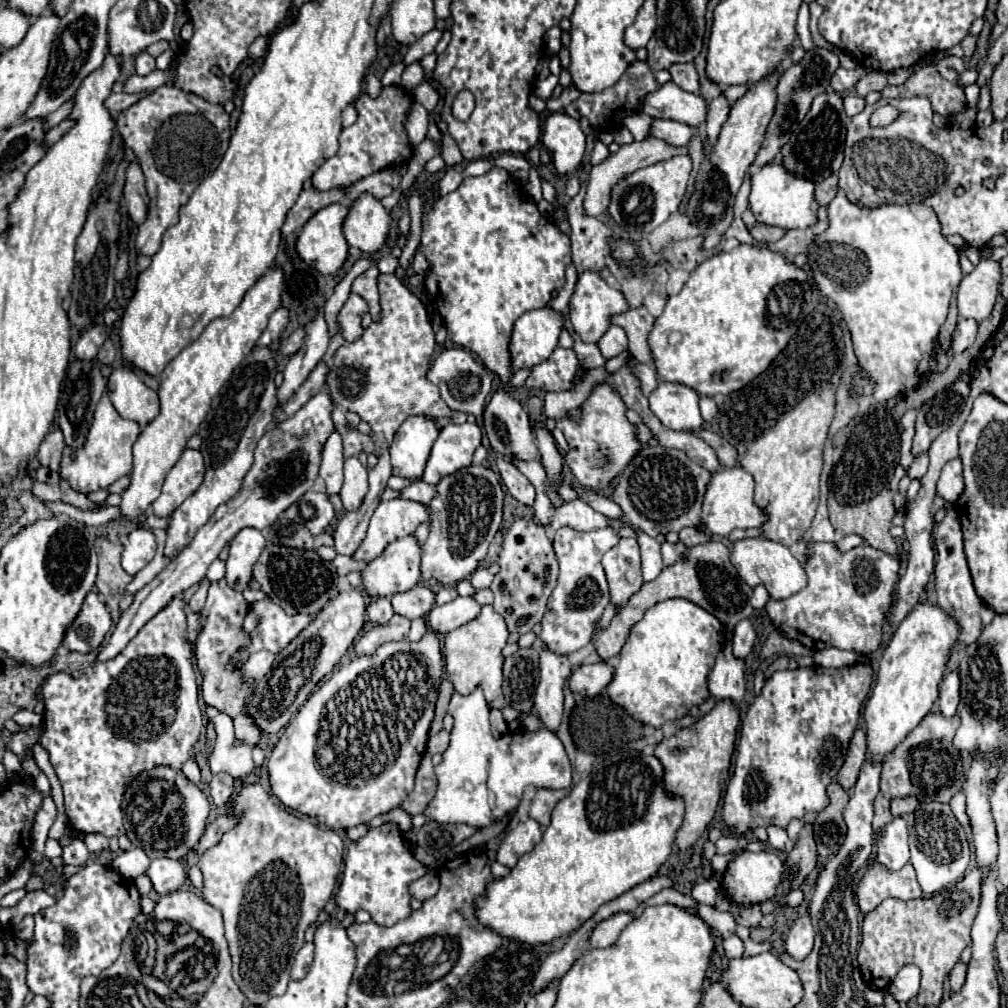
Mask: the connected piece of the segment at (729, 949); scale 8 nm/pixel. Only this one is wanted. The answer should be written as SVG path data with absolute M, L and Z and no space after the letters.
M711 925L709 927L713 935L722 941L726 959L739 958L743 955L744 943L736 934L728 939L724 939L714 927Z

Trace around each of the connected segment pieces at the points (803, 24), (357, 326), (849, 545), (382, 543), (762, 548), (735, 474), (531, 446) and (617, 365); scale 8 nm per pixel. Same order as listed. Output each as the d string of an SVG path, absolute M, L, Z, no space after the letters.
M802 2L802 6L800 6L800 14L798 14L798 22L796 22L796 34L798 34L800 44L804 46L804 50L814 48L814 42L812 42L812 38L810 38L810 30L808 30L808 18L810 18L810 14L808 14L808 4Z
M350 294L342 310L338 312L338 330L344 336L344 340L358 340L362 336L362 314L366 312L366 300L358 294Z
M852 534L852 536L842 536L840 540L836 540L836 548L838 548L840 552L848 552L848 550L860 546L862 542L864 542L864 540L862 540L860 536L856 536L856 534Z
M402 498L380 502L370 518L368 532L366 532L364 540L358 544L352 558L364 560L364 562L374 560L396 538L414 534L414 530L422 522L426 522L424 504L418 504L412 500L402 500Z
M764 538L738 540L732 546L732 564L736 566L740 578L748 586L764 584L768 594L774 600L788 598L788 596L800 592L808 584L808 578L806 578L806 572L804 572L804 566L800 564L800 560L794 558L786 546L782 546L778 542L772 542L772 540L764 540Z
M740 466L734 468L720 468L712 472L712 478L706 486L706 494L702 500L702 526L716 534L716 536L728 536L736 528L758 528L766 514L754 504L754 478Z
M496 390L492 400L488 402L488 406L484 410L484 430L490 440L490 446L498 454L516 456L520 460L536 460L538 458L538 448L536 448L536 442L534 442L534 436L530 430L528 412L520 404L520 400L516 400L508 390Z
M626 349L622 354L609 359L605 364L605 369L611 374L617 372L626 363L626 358L629 354L629 350Z

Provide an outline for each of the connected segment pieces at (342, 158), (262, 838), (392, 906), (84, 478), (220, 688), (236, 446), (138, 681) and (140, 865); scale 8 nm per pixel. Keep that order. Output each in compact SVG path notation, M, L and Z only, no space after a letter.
M400 86L382 88L382 94L374 100L368 94L362 94L354 102L354 108L358 112L358 120L350 128L342 130L338 154L328 158L312 174L312 186L316 190L326 190L326 188L342 186L342 184L354 184L360 178L370 176L378 170L408 162L412 158L412 148L410 148L408 138L404 134L404 122L406 122L410 104L412 104L410 92Z
M256 782L242 784L226 812L236 814L240 820L198 860L198 868L202 870L204 878L202 898L214 904L224 916L224 932L230 944L234 982L248 998L248 1004L264 1006L272 996L286 992L290 982L290 966L296 952L304 944L304 930L316 922L320 910L332 898L342 866L344 842L334 830L312 824L308 818L300 818L276 804L272 796Z
M386 822L380 828L372 828L364 838L348 846L348 854L344 858L342 884L338 886L336 894L336 906L346 912L366 910L378 924L396 924L412 912L408 884L424 876L426 872L428 868L418 862L406 846L400 828Z
M102 396L100 402L96 404L94 420L86 434L84 444L76 450L72 450L70 446L64 446L62 462L60 462L60 476L68 480L68 484L76 492L82 492L82 494L110 486L118 478L126 476L126 472L130 472L130 448L134 440L138 438L138 432L140 432L140 426L132 420L124 420L122 416L118 416L108 396Z
M224 578L218 582L212 582L208 588L206 606L200 612L200 628L202 630L196 640L194 650L196 650L198 668L202 672L204 702L210 706L216 706L220 712L226 712L228 716L232 716L236 736L240 740L246 740L254 748L254 746L258 746L260 732L258 732L258 728L254 728L252 718L244 712L244 704L252 696L252 688L244 680L238 680L238 668L226 668L226 664L230 664L230 656L234 652L238 652L238 648L242 648L242 644L250 642L250 636L242 632L242 622L244 622L246 614L248 614L248 602L244 600L244 596L240 592L234 592L226 584Z
M254 348L232 372L228 382L222 386L220 394L212 400L210 412L202 420L198 428L198 436L202 438L200 452L204 456L206 474L200 488L186 498L172 514L168 526L168 540L166 540L166 556L178 554L190 540L194 532L206 524L206 520L214 514L218 504L224 504L238 492L238 484L242 484L242 476L250 470L254 444L262 438L268 424L272 422L272 412L278 404L276 386L274 386L274 372L276 362L274 354L268 348Z
M180 596L172 598L168 602L168 606L164 606L154 618L150 618L140 630L138 634L130 640L130 644L124 648L122 654L118 654L114 660L102 662L92 666L86 674L82 674L80 678L72 678L70 674L52 674L48 678L48 682L44 684L44 734L40 738L40 744L48 750L50 754L50 764L54 766L58 780L62 784L62 792L64 792L64 804L66 804L66 816L70 822L70 828L74 828L80 834L90 834L90 832L98 832L104 836L120 836L124 834L124 824L122 824L122 812L120 812L120 802L122 802L122 794L126 790L126 784L140 774L142 770L150 770L158 764L166 764L170 768L182 768L182 764L188 760L192 746L196 744L200 730L202 730L202 710L198 704L198 684L196 684L196 674L194 674L194 666L192 666L192 646L186 638L186 612L184 612L184 600Z
M130 848L126 852L120 852L110 862L110 866L116 872L120 872L122 876L126 876L130 880L134 880L136 876L144 874L146 868L148 868L148 864L150 864L150 858L144 856L144 850L142 848Z

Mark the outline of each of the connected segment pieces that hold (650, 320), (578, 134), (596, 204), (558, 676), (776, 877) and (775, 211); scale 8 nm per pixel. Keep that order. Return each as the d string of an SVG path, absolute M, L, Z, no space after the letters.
M628 308L622 314L614 314L610 318L610 324L616 324L620 328L624 328L628 340L630 340L630 352L634 354L636 360L642 360L644 364L652 364L652 356L650 356L650 346L648 346L648 332L654 326L654 316L644 308Z
M552 112L542 124L542 144L552 152L560 174L574 174L586 150L586 136L576 118L564 112Z
M644 138L640 142L632 142L632 144L624 144L620 146L620 150L616 154L610 154L606 160L602 160L600 164L592 166L590 170L590 180L588 180L588 192L586 192L586 212L590 212L590 216L600 216L604 214L608 208L608 200L610 200L610 188L622 180L622 176L626 176L626 172L634 172L638 168L644 168L644 166L650 166L650 164L656 164L656 162L662 162L662 160L668 160L672 156L678 156L678 154L686 154L688 150L686 148L676 148L676 146L670 146L666 144L664 140L658 140L658 138Z
M542 646L540 652L540 682L536 686L534 710L542 718L548 730L558 728L564 708L564 684L572 672L572 666L566 656L552 652L548 646Z
M742 850L734 860L728 862L726 874L724 874L720 886L726 894L726 898L734 904L740 904L740 906L760 904L760 902L766 902L766 900L774 898L776 888L782 882L784 870L786 870L786 866L776 852L748 852L748 850Z
M772 162L762 166L752 176L752 192L750 192L750 210L760 224L778 226L782 230L792 228L808 228L816 222L816 200L814 200L814 184L810 180L802 180L798 176L790 176L782 164Z

